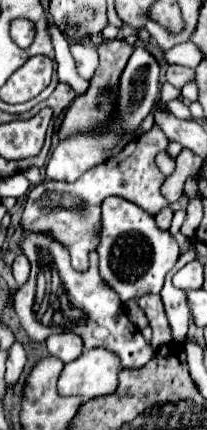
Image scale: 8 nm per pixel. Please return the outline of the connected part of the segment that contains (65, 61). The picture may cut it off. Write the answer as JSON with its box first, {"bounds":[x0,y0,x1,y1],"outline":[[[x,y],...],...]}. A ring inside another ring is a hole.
{"bounds":[52,24,88,94],"outline":[[[52,24],[52,40],[56,48],[56,62],[58,62],[58,78],[66,80],[70,88],[74,88],[76,94],[84,94],[88,90],[88,80],[80,78],[76,72],[74,58],[68,50],[68,40],[62,36],[62,32]]]}

